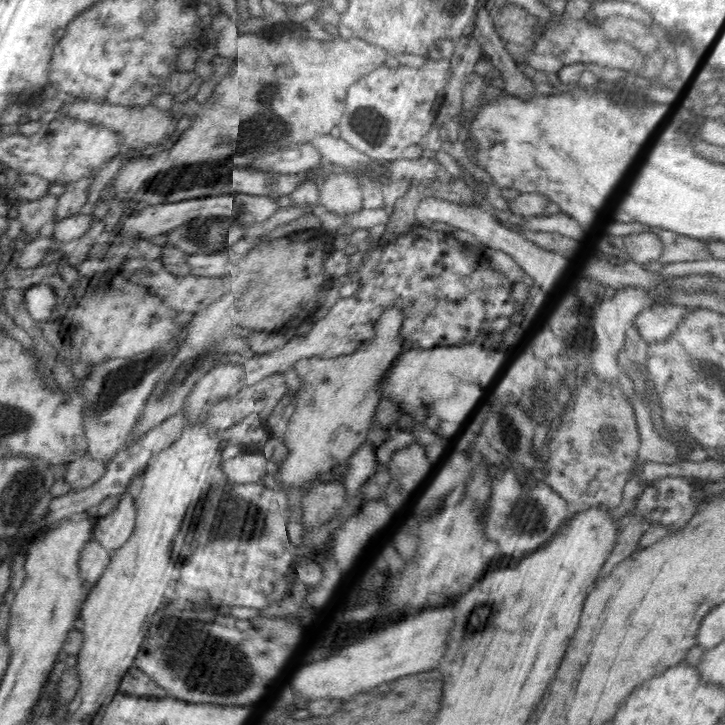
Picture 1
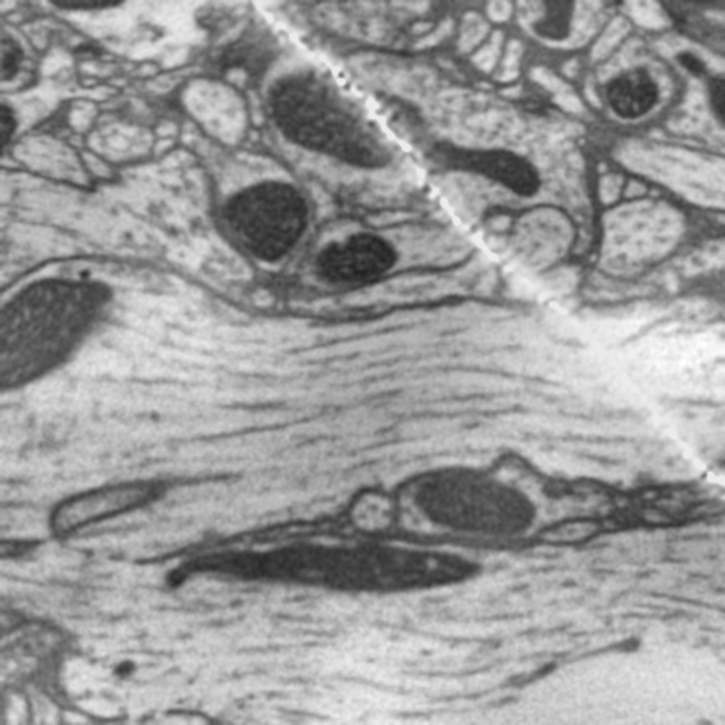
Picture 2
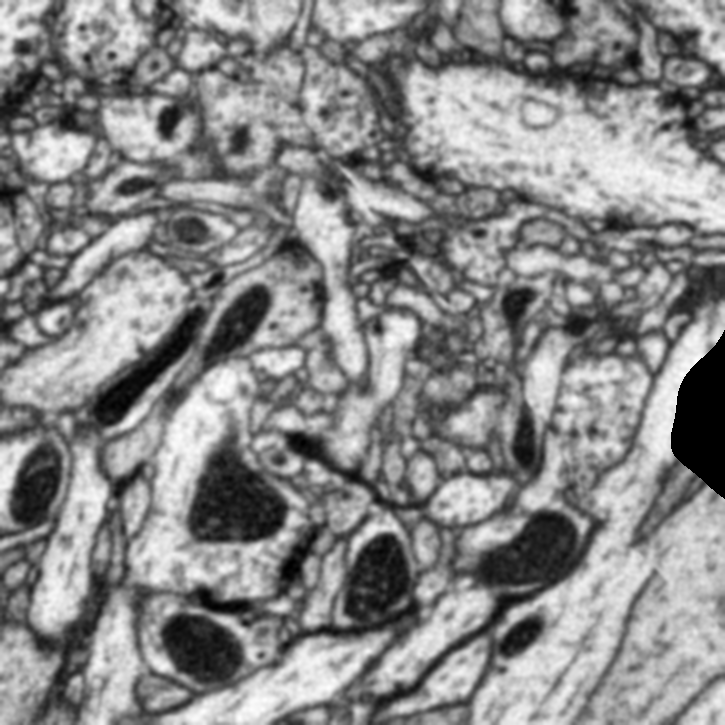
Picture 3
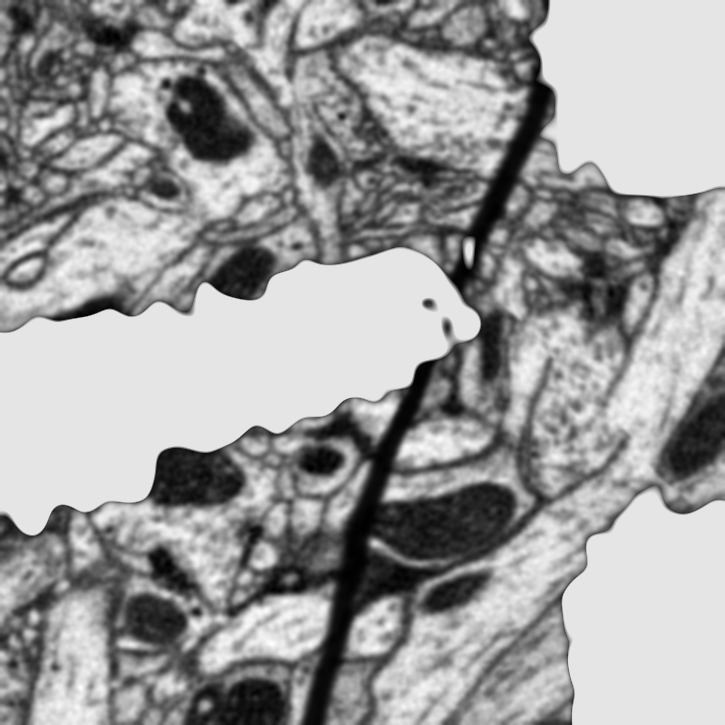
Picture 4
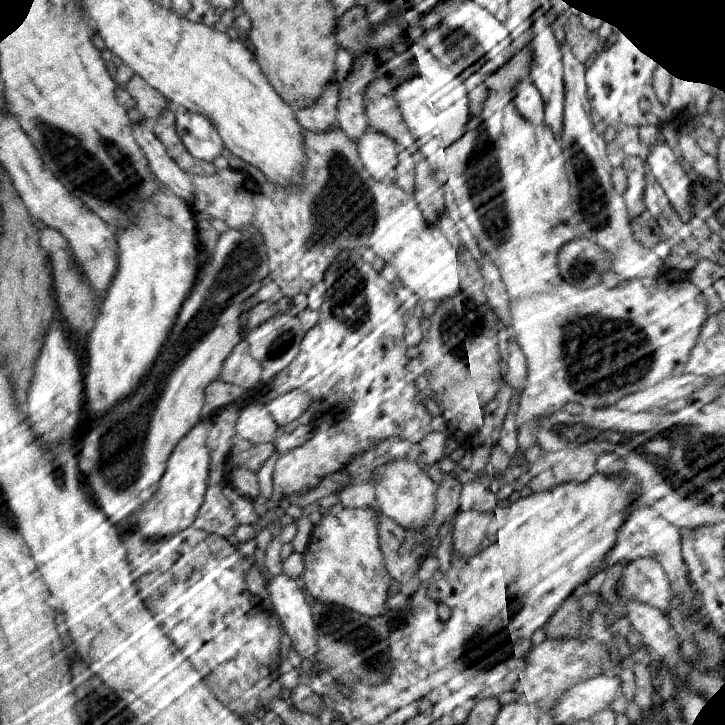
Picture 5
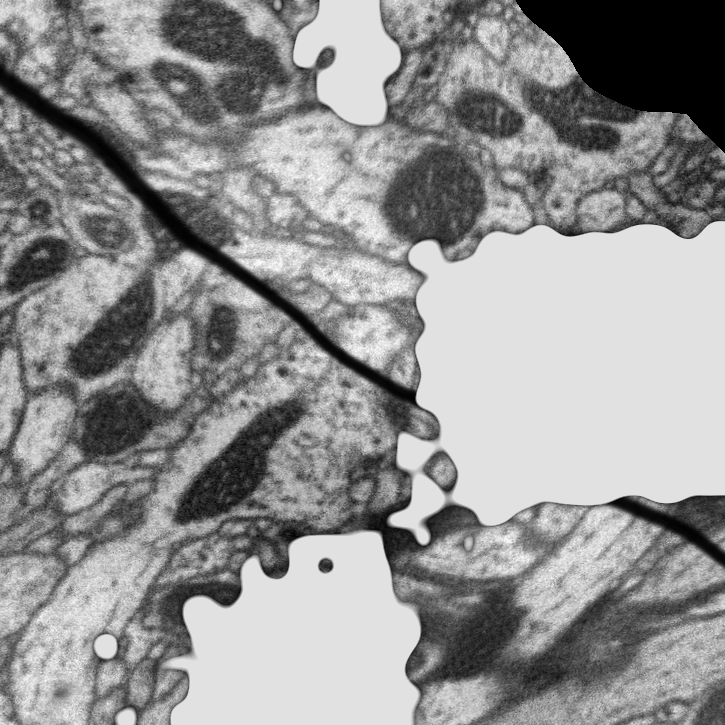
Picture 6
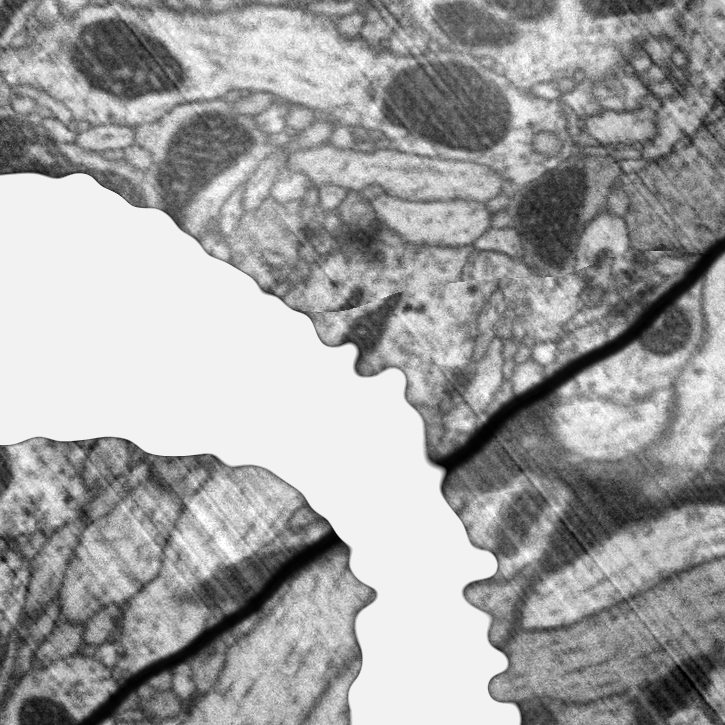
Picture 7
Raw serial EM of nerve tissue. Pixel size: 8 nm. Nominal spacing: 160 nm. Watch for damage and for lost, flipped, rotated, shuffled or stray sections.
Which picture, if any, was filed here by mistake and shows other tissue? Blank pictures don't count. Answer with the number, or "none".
2

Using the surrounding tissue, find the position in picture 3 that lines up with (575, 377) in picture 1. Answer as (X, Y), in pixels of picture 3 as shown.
(584, 379)

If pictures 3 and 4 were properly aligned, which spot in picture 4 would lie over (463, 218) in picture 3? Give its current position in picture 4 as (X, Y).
(466, 199)

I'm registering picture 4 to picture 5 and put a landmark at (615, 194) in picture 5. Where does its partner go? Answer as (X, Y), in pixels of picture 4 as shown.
(69, 173)

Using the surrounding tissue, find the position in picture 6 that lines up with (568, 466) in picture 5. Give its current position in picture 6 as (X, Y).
(296, 210)

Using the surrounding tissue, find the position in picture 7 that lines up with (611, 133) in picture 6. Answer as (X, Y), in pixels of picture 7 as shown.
(640, 27)

